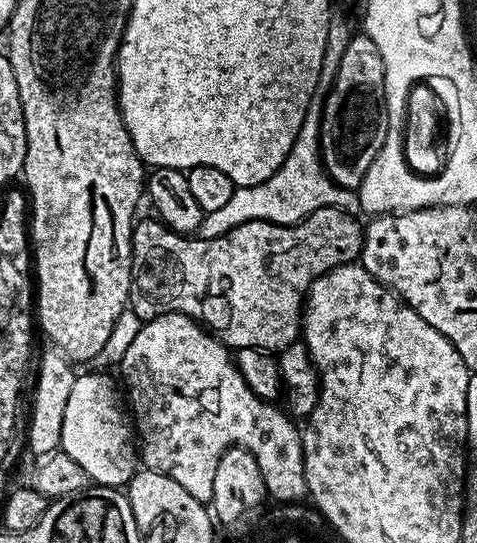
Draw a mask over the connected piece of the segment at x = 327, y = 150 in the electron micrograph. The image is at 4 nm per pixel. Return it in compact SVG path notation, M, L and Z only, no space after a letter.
M356 32L346 45L338 74L325 96L320 134L320 156L325 172L339 186L359 187L370 164L374 164L374 156L378 156L387 131L382 52L378 52L378 44L366 32Z

